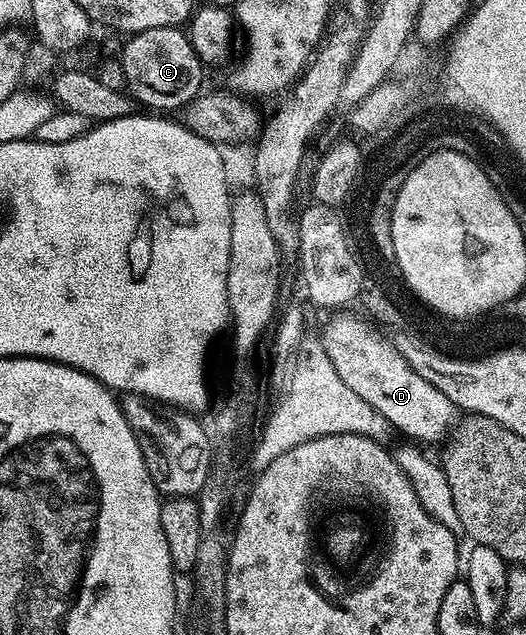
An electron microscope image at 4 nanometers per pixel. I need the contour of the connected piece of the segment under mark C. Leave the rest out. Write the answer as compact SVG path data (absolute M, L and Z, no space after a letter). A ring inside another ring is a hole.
M152 27L127 36L125 41L126 46L120 50L120 56L126 89L139 106L147 105L150 111L181 110L203 92L204 62L198 58L189 36L181 28Z

